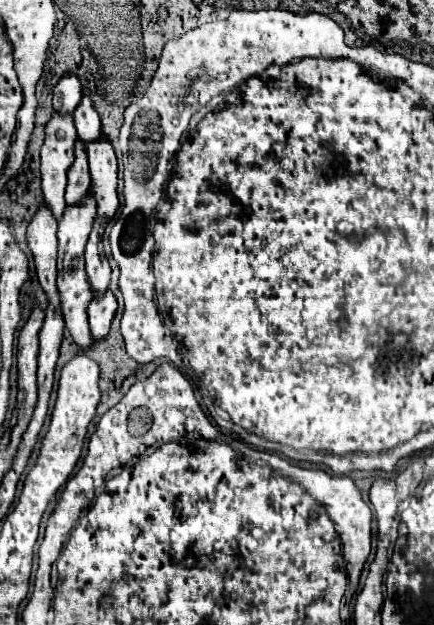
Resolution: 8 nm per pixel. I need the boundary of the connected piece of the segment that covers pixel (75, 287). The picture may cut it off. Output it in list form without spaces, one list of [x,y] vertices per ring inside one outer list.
[[[88,190],[86,198],[82,202],[76,202],[72,206],[66,206],[60,222],[58,222],[58,294],[60,294],[60,308],[64,324],[76,342],[80,350],[88,350],[94,344],[94,338],[88,328],[88,314],[86,308],[92,300],[90,284],[86,282],[86,270],[84,270],[84,246],[88,242],[94,218],[98,214],[96,198],[92,196],[92,190]]]

